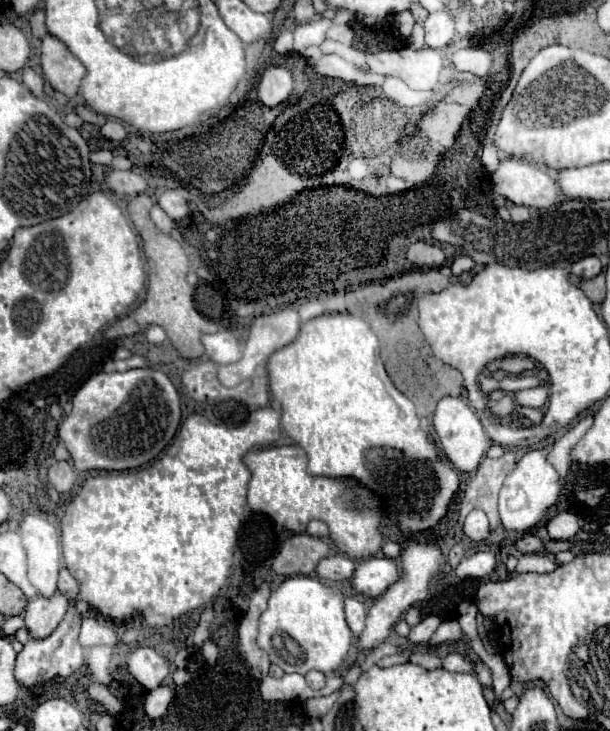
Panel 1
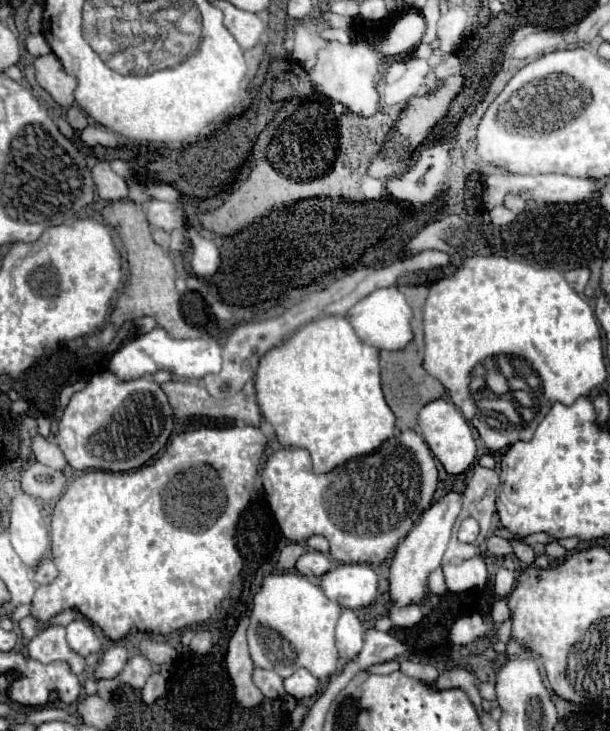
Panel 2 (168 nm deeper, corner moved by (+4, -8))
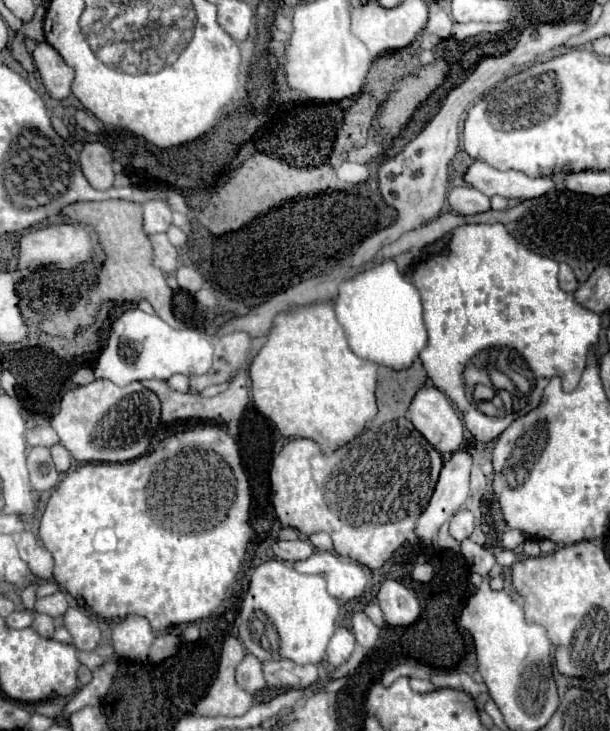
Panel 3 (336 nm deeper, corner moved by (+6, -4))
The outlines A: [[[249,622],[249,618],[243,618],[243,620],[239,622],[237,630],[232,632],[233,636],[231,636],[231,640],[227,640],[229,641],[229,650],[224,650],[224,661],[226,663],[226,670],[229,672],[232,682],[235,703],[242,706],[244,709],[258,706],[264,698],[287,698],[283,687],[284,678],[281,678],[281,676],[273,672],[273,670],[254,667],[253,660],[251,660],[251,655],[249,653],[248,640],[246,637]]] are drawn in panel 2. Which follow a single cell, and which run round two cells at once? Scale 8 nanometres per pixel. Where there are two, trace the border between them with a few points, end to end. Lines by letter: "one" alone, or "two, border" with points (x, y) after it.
A: two, border (254, 667), (251, 672), (251, 679), (264, 697)

